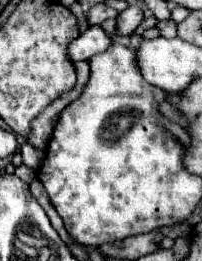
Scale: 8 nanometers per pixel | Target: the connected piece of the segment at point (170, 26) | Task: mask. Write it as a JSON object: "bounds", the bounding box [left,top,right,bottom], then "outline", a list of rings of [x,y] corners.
{"bounds":[156,19,177,39],"outline":[[[172,19],[158,21],[156,27],[159,29],[162,37],[169,39],[177,36],[177,25]]]}

